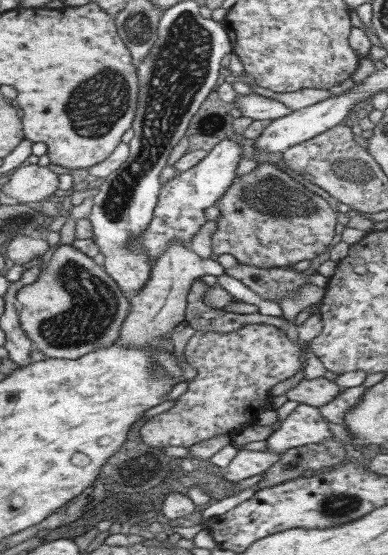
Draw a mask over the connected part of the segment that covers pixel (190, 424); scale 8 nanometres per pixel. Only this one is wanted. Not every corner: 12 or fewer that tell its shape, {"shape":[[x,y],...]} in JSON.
{"shape":[[247,324],[200,332],[184,349],[198,371],[150,446],[190,447],[239,433],[271,387],[306,366],[308,343]]}

